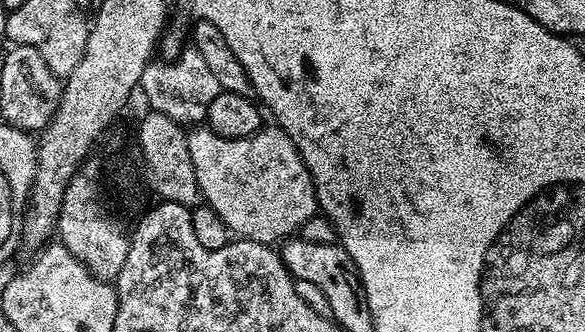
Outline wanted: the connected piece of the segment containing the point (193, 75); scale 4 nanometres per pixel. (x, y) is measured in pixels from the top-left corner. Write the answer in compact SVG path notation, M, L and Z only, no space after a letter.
M187 47L175 61L169 63L148 62L142 72L140 92L144 93L152 112L169 115L182 125L197 125L207 118L209 103L222 92L205 59L194 47Z

